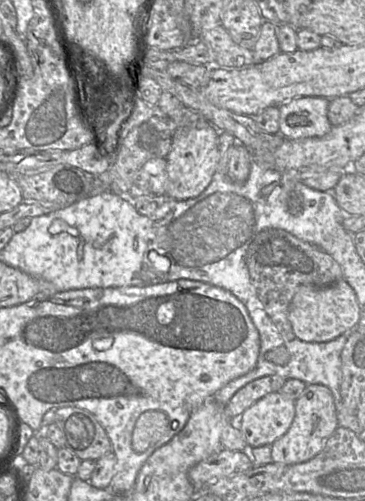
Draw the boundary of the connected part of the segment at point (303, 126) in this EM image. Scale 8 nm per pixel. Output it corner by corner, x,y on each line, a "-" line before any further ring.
298,97
280,104
279,134
285,139
322,137
332,128
328,120
329,99

